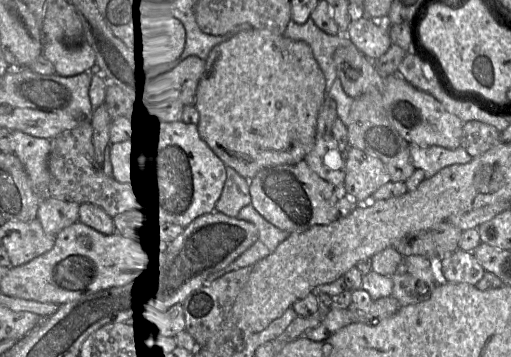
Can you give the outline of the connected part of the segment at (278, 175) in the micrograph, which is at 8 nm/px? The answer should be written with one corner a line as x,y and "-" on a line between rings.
304,160
262,169
249,180
249,188
253,207
271,224
290,234
339,219
337,203
342,191
322,179

